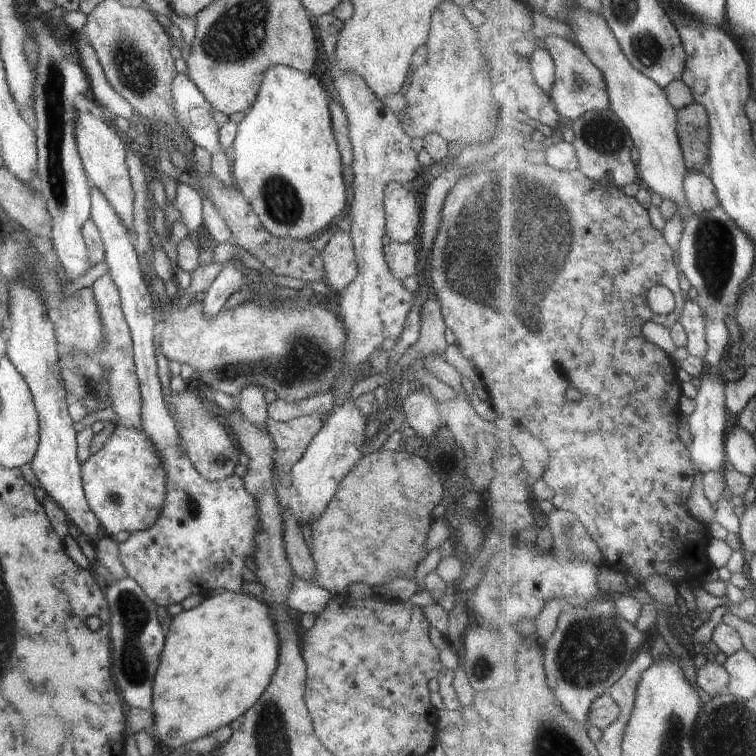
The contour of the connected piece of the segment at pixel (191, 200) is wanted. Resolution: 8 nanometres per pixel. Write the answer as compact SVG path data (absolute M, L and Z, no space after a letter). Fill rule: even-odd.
M178 182L176 187L176 209L182 214L178 219L176 227L181 224L186 226L190 232L194 232L203 224L204 196L188 183Z

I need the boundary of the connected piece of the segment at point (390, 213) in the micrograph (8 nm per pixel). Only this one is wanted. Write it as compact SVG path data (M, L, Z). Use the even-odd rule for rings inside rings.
M391 182L384 190L385 234L392 241L410 243L416 234L422 216L418 215L418 204L408 185Z

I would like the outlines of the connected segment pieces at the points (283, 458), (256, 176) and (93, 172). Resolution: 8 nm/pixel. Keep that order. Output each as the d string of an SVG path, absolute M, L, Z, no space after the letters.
M300 416L286 422L267 418L267 432L275 446L274 474L282 485L291 482L291 468L304 456L316 433L322 428L323 417Z
M276 65L263 72L261 87L248 114L237 124L233 142L234 186L258 215L262 226L276 238L308 239L310 234L326 229L348 206L342 179L343 164L334 138L328 92L317 77L286 65Z
M76 110L75 145L90 182L98 188L112 205L131 238L135 194L131 178L129 177L123 136L113 124L105 122L103 118L95 117L89 111L82 112Z

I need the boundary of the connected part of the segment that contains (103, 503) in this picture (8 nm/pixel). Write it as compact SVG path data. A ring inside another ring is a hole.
M116 427L103 448L81 464L81 479L83 491L90 510L99 520L103 534L110 537L118 532L140 532L148 530L158 519L167 491L167 474L163 467L163 460L159 457L155 444L148 438L145 429L140 427Z

